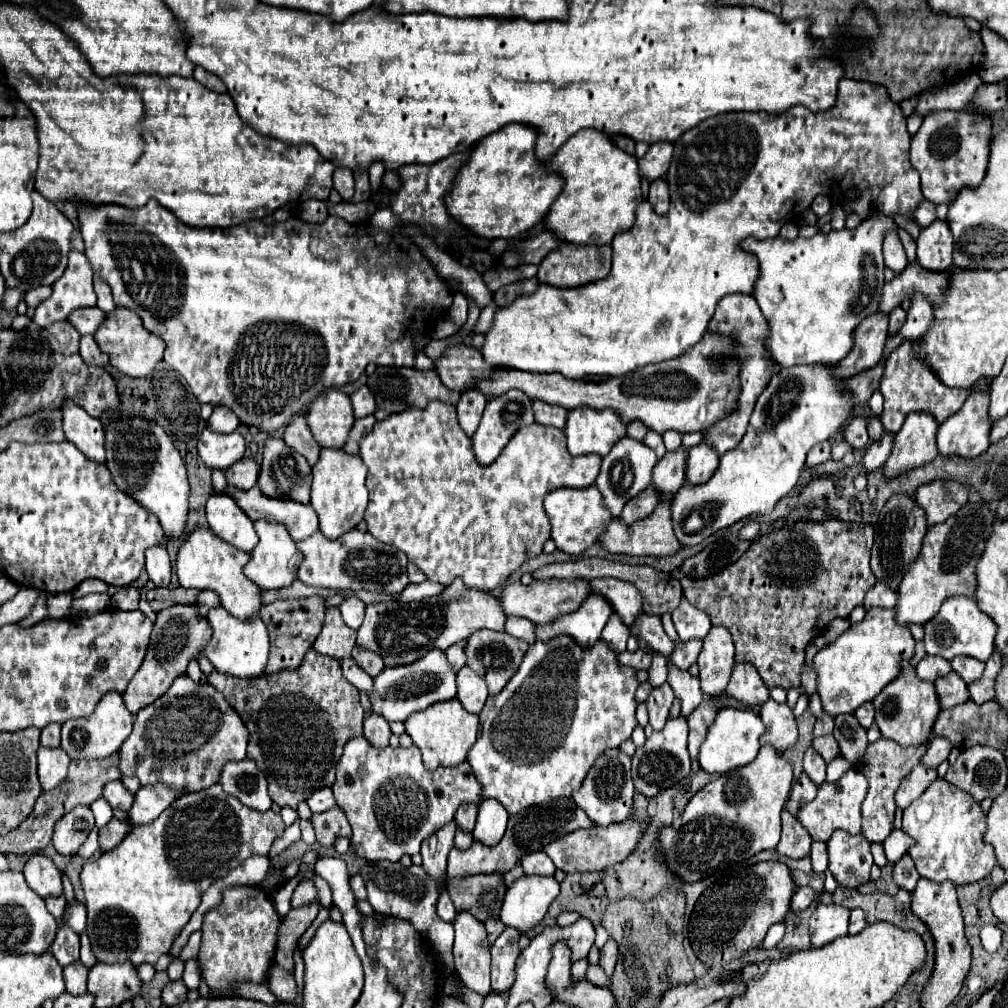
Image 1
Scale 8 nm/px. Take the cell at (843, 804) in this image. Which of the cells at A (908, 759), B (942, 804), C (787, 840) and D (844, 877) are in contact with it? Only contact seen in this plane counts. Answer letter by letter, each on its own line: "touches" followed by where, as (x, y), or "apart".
A: touches (865, 795)
B: apart
C: touches (804, 828)
D: touches (844, 831)

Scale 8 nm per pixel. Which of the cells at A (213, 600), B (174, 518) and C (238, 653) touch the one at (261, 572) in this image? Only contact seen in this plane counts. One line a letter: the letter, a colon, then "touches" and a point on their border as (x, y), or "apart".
A: apart
B: apart
C: apart

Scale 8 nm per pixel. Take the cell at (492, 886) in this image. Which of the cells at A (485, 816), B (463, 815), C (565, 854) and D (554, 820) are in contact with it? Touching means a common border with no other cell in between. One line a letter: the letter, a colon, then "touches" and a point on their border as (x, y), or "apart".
A: apart
B: apart
C: apart
D: touches (476, 875)

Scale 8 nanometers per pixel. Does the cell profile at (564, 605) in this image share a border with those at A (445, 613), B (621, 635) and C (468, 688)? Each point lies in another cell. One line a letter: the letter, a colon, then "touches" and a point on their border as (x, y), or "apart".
A: touches (501, 604)
B: apart
C: apart

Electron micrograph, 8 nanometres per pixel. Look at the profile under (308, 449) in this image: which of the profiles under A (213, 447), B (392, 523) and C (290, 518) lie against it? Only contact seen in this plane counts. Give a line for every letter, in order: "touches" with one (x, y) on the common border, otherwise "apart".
A: apart
B: apart
C: apart

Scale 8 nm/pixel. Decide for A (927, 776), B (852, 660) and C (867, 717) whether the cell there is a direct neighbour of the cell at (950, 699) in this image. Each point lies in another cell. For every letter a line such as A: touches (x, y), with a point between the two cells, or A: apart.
A: apart
B: apart
C: apart

